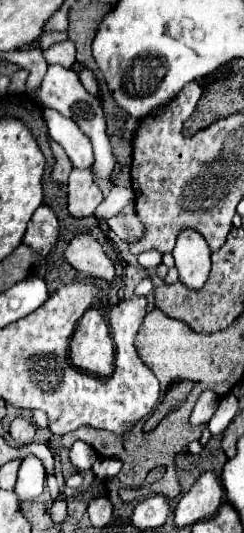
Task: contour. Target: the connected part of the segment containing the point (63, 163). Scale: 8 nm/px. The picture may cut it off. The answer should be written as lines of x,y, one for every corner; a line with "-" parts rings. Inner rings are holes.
50,139
50,147
52,147
52,153
54,153
54,157
56,157
56,165
54,165
52,177
54,177
56,181
60,181
60,183
68,183
68,175
70,175
70,171
72,171
72,163
70,163
66,151
64,151
60,145
56,145
52,139

